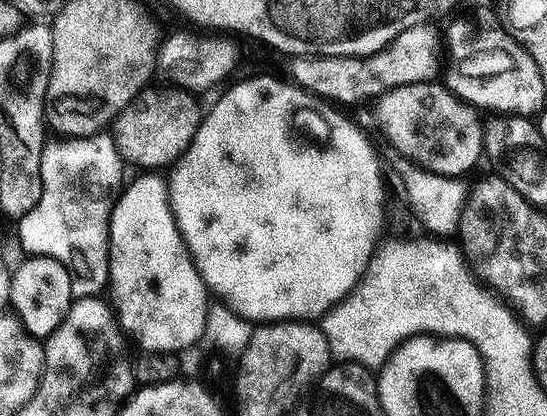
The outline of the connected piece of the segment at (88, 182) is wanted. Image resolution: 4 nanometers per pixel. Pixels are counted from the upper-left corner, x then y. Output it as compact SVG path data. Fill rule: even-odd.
M110 132L87 138L58 136L53 140L55 142L47 141L43 145L40 156L42 195L32 212L17 219L16 237L27 255L55 258L66 265L66 271L71 276L70 293L74 298L93 298L101 295L110 281L110 217L124 189L124 163L114 143L114 135Z

